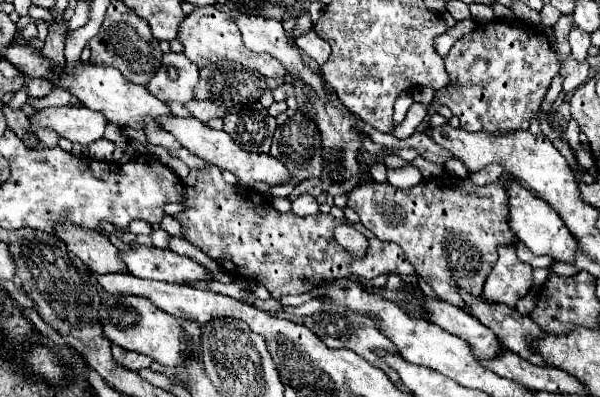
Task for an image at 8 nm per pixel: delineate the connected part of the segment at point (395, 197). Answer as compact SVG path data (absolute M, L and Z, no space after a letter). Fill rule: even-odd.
M429 178L411 188L395 188L389 182L381 184L371 180L347 192L347 206L359 214L361 224L371 230L379 240L395 242L403 248L415 272L427 284L431 284L437 298L447 300L463 310L465 304L455 286L465 288L473 296L481 296L483 284L497 262L497 246L515 242L515 236L507 224L507 196L501 184L477 186L469 178Z

